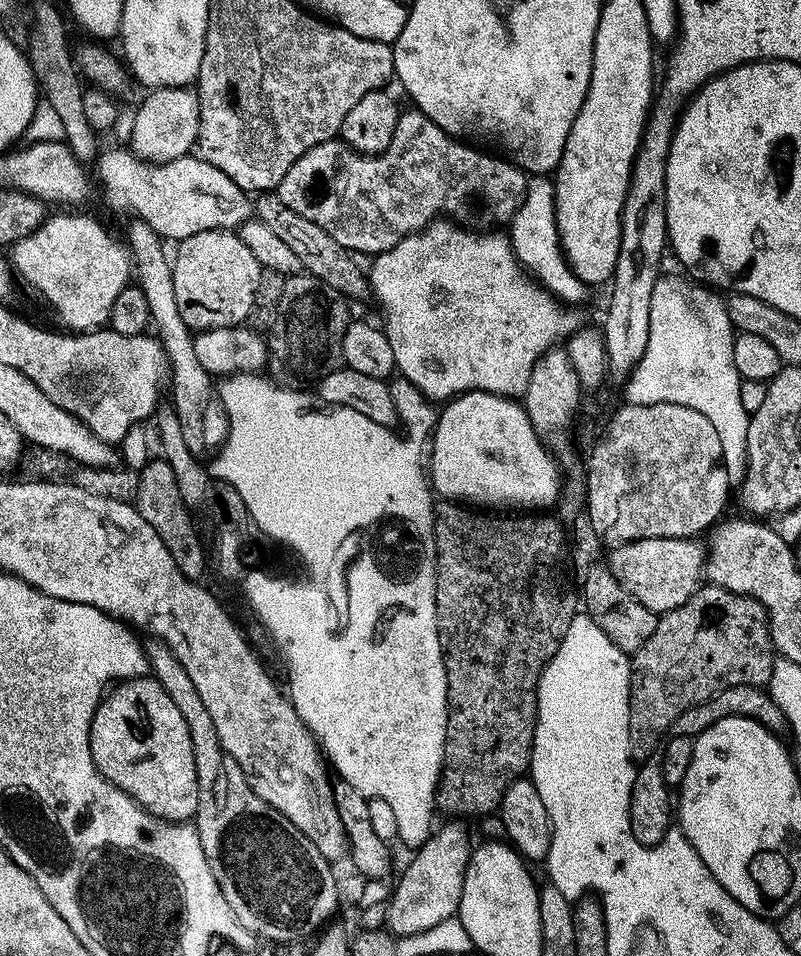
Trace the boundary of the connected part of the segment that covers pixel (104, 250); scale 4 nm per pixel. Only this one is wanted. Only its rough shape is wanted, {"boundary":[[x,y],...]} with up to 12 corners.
{"boundary":[[49,215],[10,263],[80,334],[134,276],[127,243]]}

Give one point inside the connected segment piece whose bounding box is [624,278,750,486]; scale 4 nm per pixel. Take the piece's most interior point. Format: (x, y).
(689, 359)

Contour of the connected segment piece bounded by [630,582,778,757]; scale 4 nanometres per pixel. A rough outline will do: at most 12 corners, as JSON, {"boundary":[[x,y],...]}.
{"boundary":[[705,583],[631,653],[635,755],[686,710],[764,688],[768,611]]}

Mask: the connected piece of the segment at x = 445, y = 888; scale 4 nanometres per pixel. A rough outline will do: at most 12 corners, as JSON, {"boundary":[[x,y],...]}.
{"boundary":[[444,822],[411,853],[387,931],[422,934],[460,910],[467,823]]}

